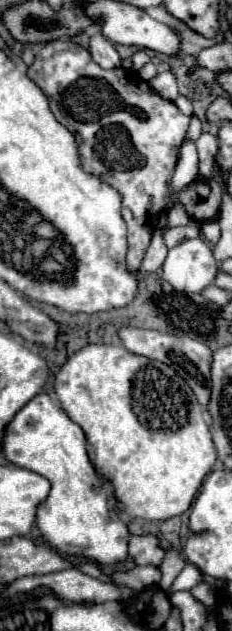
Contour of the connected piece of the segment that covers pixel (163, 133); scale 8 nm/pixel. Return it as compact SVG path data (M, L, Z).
M52 40L38 50L34 64L28 68L26 76L48 96L50 110L54 118L64 124L76 138L80 164L84 172L98 176L102 182L112 186L122 196L122 218L128 226L128 252L126 268L130 272L140 268L142 256L150 244L152 232L156 230L158 216L168 208L168 182L174 174L178 142L182 142L184 132L190 126L190 116L184 116L174 102L160 98L150 90L134 70L112 68L104 70L92 62L90 52L72 40Z

